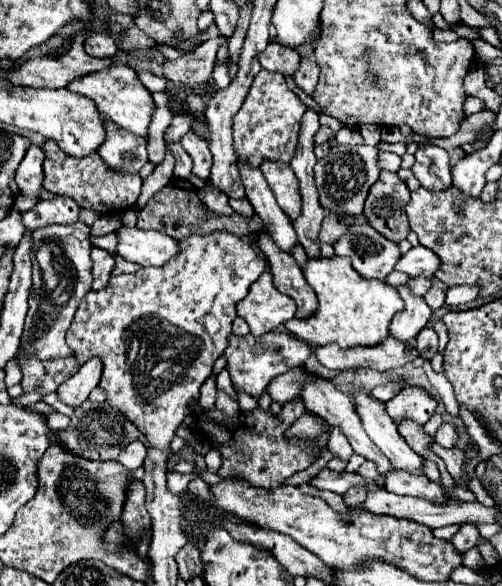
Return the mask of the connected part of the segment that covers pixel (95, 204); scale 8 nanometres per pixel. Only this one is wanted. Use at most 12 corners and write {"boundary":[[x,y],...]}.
{"boundary":[[46,141],[46,189],[100,213],[138,201],[142,179],[98,153],[70,157]]}

